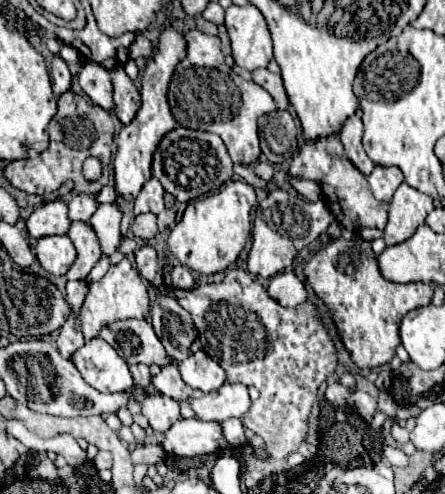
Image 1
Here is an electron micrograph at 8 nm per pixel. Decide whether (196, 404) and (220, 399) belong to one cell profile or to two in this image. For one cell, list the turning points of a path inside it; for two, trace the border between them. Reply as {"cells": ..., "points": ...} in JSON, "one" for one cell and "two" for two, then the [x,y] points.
{"cells":"one","points":[[208,404]]}

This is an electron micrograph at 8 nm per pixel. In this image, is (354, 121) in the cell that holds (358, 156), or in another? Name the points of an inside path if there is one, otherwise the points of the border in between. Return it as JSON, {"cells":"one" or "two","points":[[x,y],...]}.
{"cells":"one","points":[[354,156]]}

